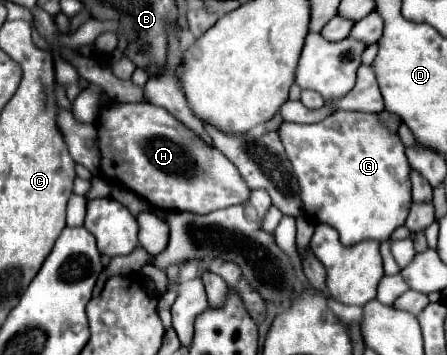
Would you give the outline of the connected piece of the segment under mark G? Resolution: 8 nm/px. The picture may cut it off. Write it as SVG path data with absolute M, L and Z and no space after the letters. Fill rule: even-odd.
M338 110L318 124L284 122L280 126L280 138L300 184L306 216L334 226L340 232L340 242L344 246L352 246L362 240L384 242L398 226L404 224L406 214L410 212L412 206L412 190L410 190L412 168L408 164L404 152L406 148L400 142L400 136L396 132L390 132L380 122L380 114Z

